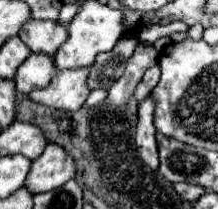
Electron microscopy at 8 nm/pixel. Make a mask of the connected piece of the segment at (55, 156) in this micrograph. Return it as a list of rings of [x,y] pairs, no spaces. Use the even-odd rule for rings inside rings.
[[[47,143],[43,155],[33,161],[25,187],[31,189],[31,193],[53,191],[65,185],[69,179],[73,179],[75,173],[77,173],[75,159],[65,149],[61,149],[61,145]]]

